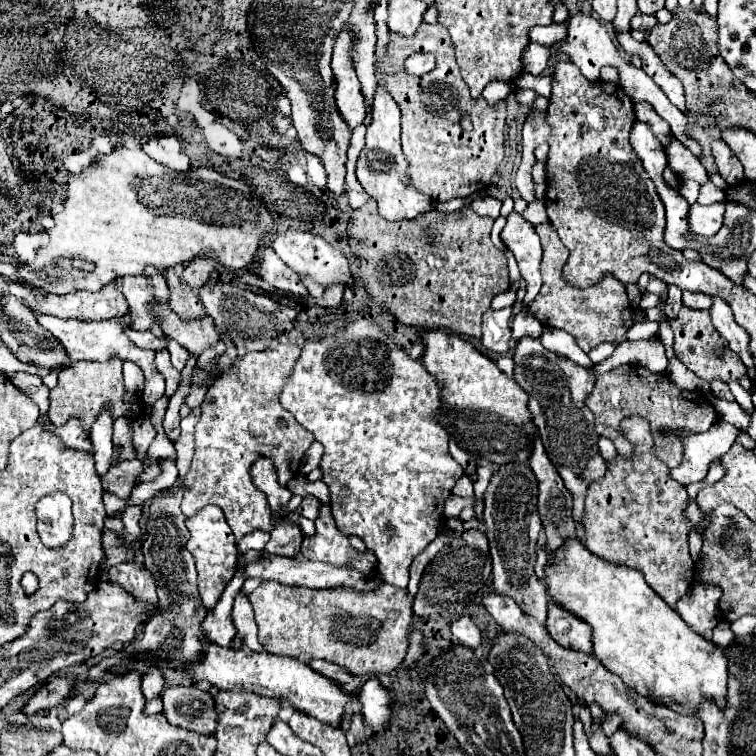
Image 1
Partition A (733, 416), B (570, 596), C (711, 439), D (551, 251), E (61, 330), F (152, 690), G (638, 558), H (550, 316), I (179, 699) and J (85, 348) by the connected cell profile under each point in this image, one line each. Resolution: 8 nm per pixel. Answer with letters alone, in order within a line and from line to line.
A
B
C
D H
E J
F
G
I

